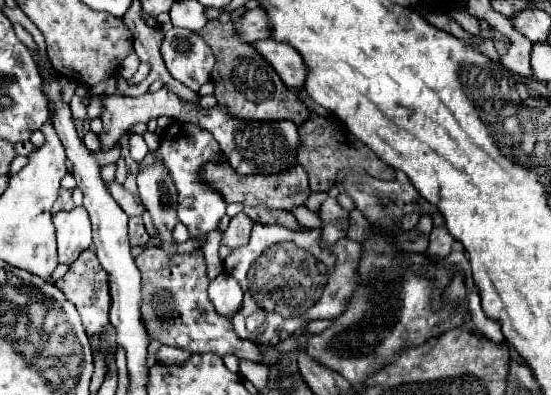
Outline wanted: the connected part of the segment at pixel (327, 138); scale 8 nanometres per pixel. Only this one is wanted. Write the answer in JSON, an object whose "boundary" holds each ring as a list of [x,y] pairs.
{"boundary":[[[311,112],[311,116],[299,126],[297,156],[299,156],[299,164],[309,174],[309,186],[311,186],[311,190],[323,190],[323,192],[327,192],[331,188],[331,184],[335,182],[339,170],[343,170],[343,168],[361,168],[367,174],[375,174],[377,178],[387,178],[387,180],[395,178],[395,170],[391,166],[387,166],[365,144],[361,146],[361,142],[357,138],[349,138],[349,136],[351,134],[333,116],[325,118],[325,116],[319,116],[315,112]]]}

